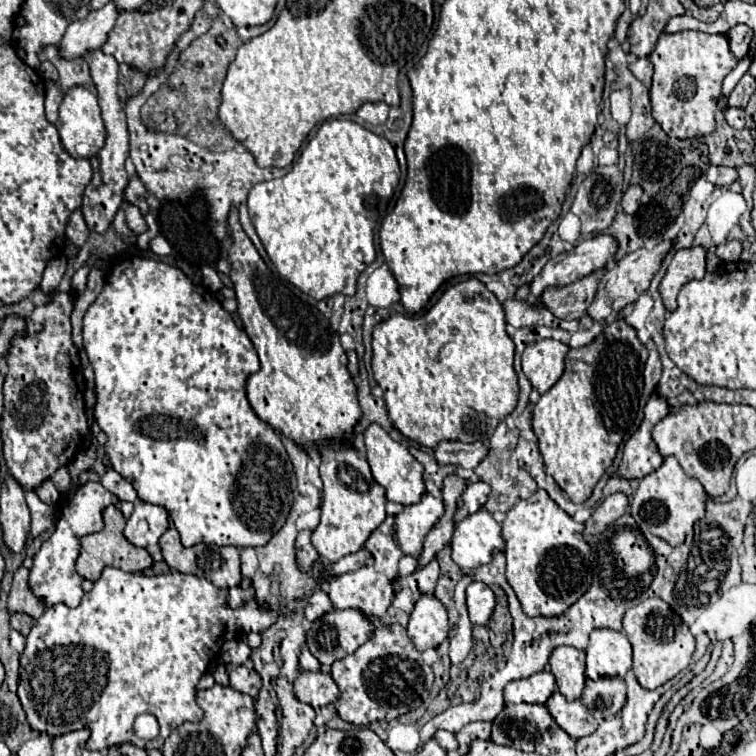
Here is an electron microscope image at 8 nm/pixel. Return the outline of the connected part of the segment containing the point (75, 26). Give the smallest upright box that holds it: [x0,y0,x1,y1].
[59,3,117,59]

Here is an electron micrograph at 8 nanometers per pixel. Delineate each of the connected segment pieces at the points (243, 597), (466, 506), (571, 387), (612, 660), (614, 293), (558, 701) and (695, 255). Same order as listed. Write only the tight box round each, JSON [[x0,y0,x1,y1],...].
[[227,586,255,607],[455,483,489,521],[533,319,647,503],[587,629,631,677],[587,241,675,323],[547,691,597,739],[659,247,705,311]]

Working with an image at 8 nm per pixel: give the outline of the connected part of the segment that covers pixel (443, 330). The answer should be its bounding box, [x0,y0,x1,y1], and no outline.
[373,277,519,447]

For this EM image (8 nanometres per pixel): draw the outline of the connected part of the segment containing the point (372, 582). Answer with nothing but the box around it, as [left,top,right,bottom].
[327,517,403,621]

